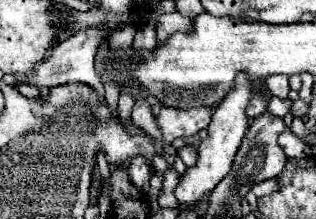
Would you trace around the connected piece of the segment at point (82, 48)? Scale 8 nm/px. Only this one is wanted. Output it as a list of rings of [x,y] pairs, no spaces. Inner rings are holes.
[[[89,29],[85,33],[75,33],[71,37],[67,37],[65,41],[59,41],[57,45],[51,47],[47,59],[43,59],[35,69],[33,69],[33,75],[31,75],[31,81],[29,85],[37,87],[39,91],[49,91],[57,85],[63,85],[63,83],[69,83],[69,81],[81,81],[81,83],[87,83],[91,87],[97,89],[99,93],[99,99],[104,99],[105,91],[104,85],[101,83],[101,79],[97,77],[95,69],[93,69],[93,59],[95,59],[95,51],[97,47],[101,45],[101,41],[105,39],[105,35],[101,31],[95,31],[95,29]]]

